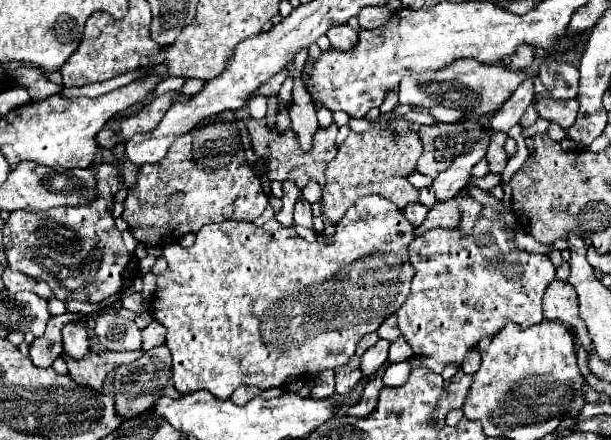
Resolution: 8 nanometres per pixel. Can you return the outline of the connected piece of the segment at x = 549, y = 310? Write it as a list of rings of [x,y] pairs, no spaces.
[[[555,280],[551,282],[551,286],[547,286],[545,296],[543,296],[543,316],[547,320],[561,322],[567,328],[575,330],[577,337],[585,347],[587,357],[590,357],[592,340],[583,320],[579,318],[577,294],[575,294],[575,288],[569,286],[569,282]]]

